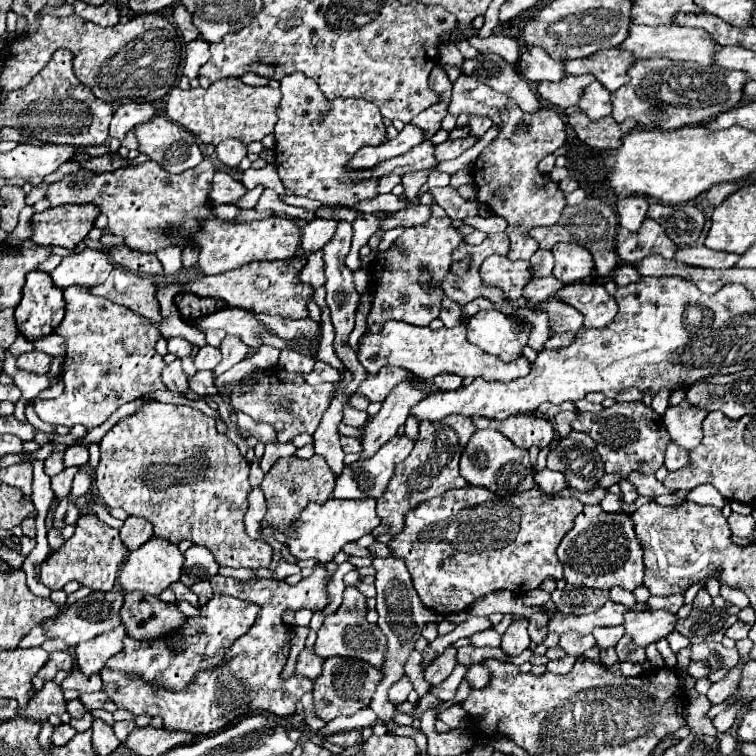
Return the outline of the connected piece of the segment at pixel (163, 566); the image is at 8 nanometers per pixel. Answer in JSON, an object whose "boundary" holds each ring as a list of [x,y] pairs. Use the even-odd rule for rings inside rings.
{"boundary":[[[152,537],[148,543],[144,543],[140,549],[132,551],[126,557],[126,563],[120,571],[120,585],[122,589],[126,587],[126,591],[144,591],[148,595],[160,595],[164,589],[168,589],[180,579],[182,559],[184,555],[178,551],[178,545],[170,543],[168,539]]]}

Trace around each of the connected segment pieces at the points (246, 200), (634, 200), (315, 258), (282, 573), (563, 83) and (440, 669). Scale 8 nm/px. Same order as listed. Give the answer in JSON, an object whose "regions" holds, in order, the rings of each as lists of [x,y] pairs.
{"regions":[[[[256,187],[256,189],[248,191],[242,199],[238,199],[234,205],[236,205],[236,207],[240,207],[240,209],[254,209],[254,205],[258,203],[258,199],[260,199],[262,191],[264,191],[262,187]]],[[[628,195],[628,197],[620,197],[616,203],[616,211],[618,211],[618,223],[620,227],[626,227],[628,231],[636,233],[646,217],[648,211],[648,199],[638,197],[638,195]]],[[[322,250],[310,254],[310,257],[308,257],[308,263],[306,263],[306,267],[302,269],[300,277],[302,277],[302,281],[304,281],[304,283],[312,285],[314,289],[316,289],[316,287],[320,287],[320,285],[324,285],[324,281],[326,281],[326,279],[324,279]]],[[[282,557],[280,563],[278,563],[278,567],[274,569],[272,579],[276,579],[276,581],[284,581],[286,577],[290,577],[290,575],[294,575],[294,573],[300,573],[300,567],[294,565],[294,563],[288,563],[288,561]]],[[[568,75],[568,77],[562,77],[556,83],[538,83],[536,93],[544,101],[548,101],[548,103],[560,107],[560,109],[566,109],[566,107],[578,103],[584,87],[590,85],[592,81],[594,81],[592,75],[578,75],[578,77]]],[[[446,647],[444,653],[438,659],[434,659],[432,665],[428,665],[428,669],[424,673],[424,679],[430,685],[438,685],[452,673],[454,667],[456,667],[456,649],[454,647]]]]}

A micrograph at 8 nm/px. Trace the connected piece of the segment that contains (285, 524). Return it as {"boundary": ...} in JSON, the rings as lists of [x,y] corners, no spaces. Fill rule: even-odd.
{"boundary":[[[296,455],[282,457],[274,463],[268,475],[264,475],[262,481],[262,493],[266,497],[266,517],[262,521],[262,527],[278,527],[278,531],[290,531],[290,523],[298,519],[300,511],[308,503],[326,503],[332,497],[334,491],[334,473],[326,465],[322,455],[312,455],[310,459],[300,459]]]}

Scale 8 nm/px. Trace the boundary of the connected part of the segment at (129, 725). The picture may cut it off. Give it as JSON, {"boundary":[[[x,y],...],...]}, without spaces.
{"boundary":[[[118,721],[118,723],[114,725],[114,733],[116,733],[116,737],[118,737],[120,743],[124,743],[134,729],[136,729],[136,725],[134,725],[132,721]]]}

